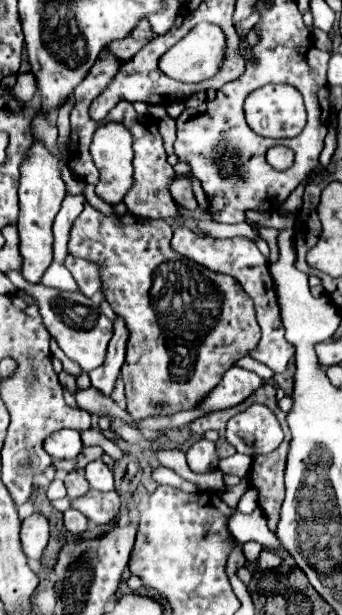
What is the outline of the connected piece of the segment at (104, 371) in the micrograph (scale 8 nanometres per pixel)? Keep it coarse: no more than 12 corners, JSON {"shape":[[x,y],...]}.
{"shape":[[114,322],[104,364],[88,372],[92,386],[112,392],[124,362],[128,330]]}

